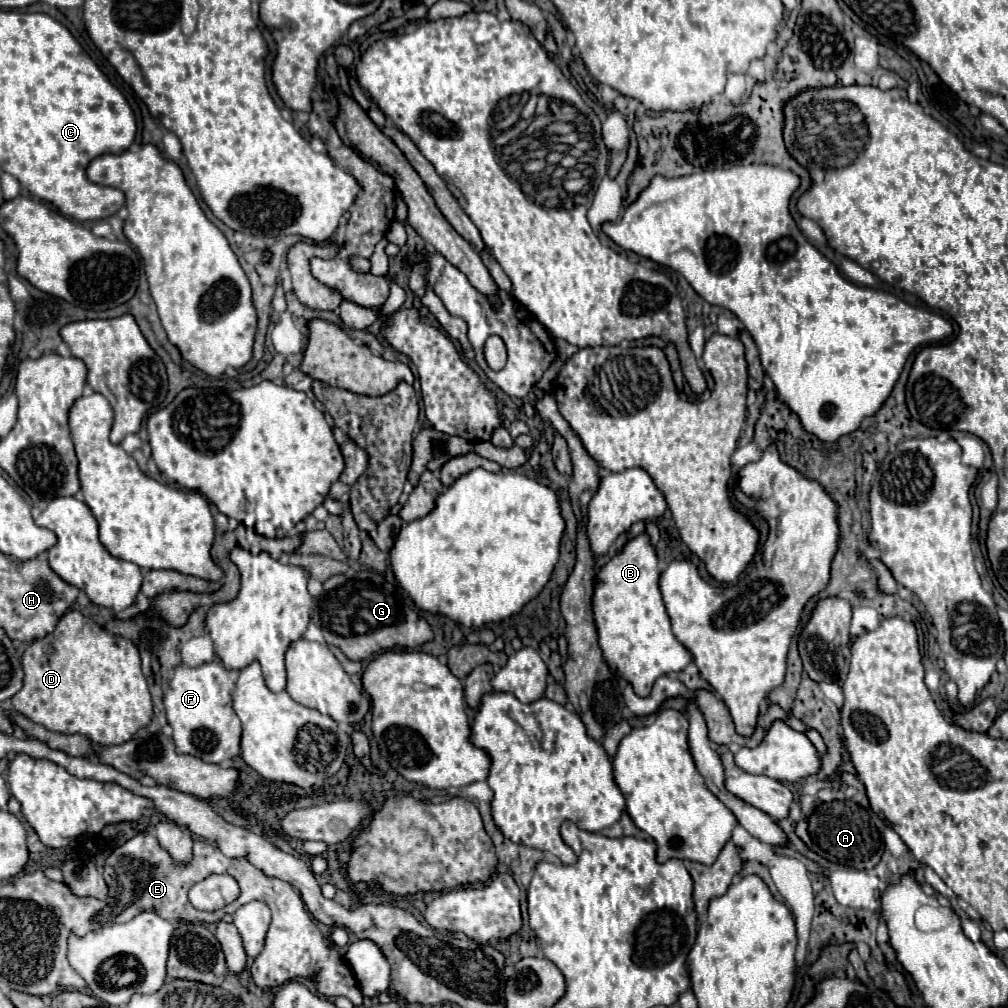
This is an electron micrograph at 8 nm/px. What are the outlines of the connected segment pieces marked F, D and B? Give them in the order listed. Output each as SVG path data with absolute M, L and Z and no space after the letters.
M215 653L214 660L208 664L200 664L196 668L180 664L176 668L170 688L164 694L166 718L174 730L172 740L176 744L176 752L192 754L212 764L222 764L240 754L242 728L240 718L232 710L232 690L238 676L238 671L226 670Z
M80 612L64 614L52 634L30 642L24 650L22 666L24 686L12 698L12 706L18 714L24 714L26 718L46 726L48 730L80 734L98 746L114 746L128 742L140 728L148 726L152 720L152 698L140 668L138 648L130 640L106 632L100 624L82 616Z
M648 534L632 538L620 554L600 568L592 606L598 642L606 662L634 686L638 696L648 696L656 678L678 674L692 662L692 654L672 632L672 622L660 592L658 554Z

